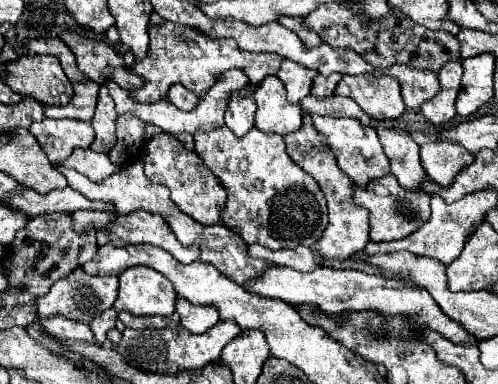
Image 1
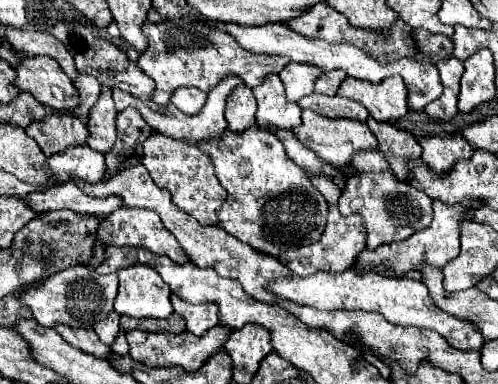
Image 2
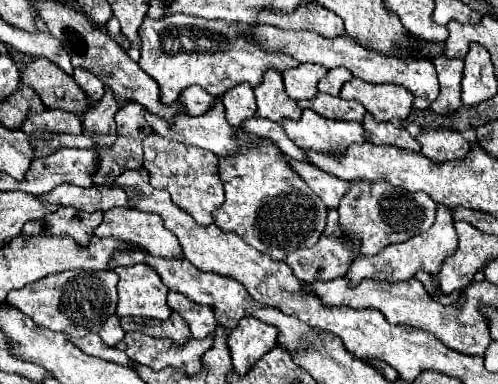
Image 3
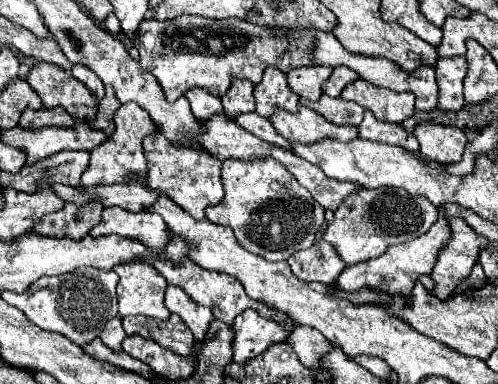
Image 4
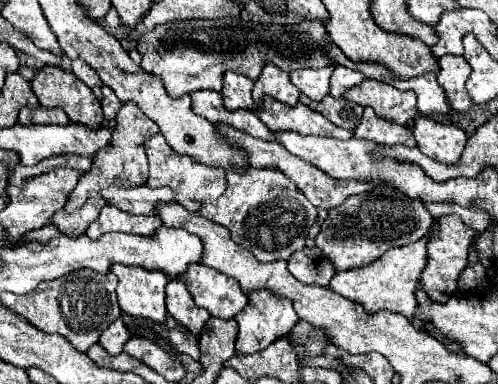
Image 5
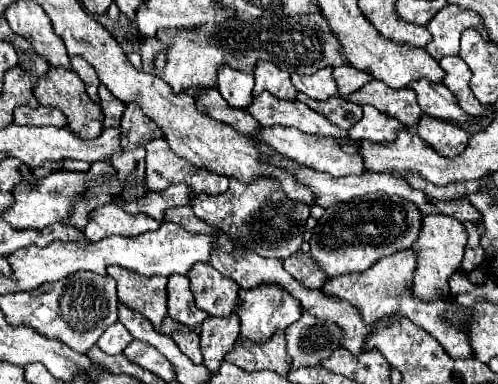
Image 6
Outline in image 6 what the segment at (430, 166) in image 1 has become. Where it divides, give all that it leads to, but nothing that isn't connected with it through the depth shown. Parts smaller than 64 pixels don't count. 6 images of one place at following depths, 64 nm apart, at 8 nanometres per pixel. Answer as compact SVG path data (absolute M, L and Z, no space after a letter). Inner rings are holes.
M422 114L420 122L416 126L416 134L432 148L436 148L438 154L446 158L454 158L464 152L468 134L454 124L448 124L444 120L436 120L432 116Z

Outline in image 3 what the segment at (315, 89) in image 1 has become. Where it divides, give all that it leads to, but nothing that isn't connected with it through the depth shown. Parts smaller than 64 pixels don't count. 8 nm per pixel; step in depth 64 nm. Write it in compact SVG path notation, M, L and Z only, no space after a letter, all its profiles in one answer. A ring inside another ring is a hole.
M336 68L330 70L320 82L318 82L318 92L326 92L332 96L338 96L340 88L344 86L344 82L348 82L352 78L352 74L346 68Z

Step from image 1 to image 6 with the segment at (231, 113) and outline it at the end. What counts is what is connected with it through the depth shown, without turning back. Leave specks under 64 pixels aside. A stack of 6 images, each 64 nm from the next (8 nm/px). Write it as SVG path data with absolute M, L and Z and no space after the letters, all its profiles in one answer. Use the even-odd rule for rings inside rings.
M228 66L220 68L218 90L230 108L246 108L248 104L252 104L252 88L254 88L252 74L244 74Z

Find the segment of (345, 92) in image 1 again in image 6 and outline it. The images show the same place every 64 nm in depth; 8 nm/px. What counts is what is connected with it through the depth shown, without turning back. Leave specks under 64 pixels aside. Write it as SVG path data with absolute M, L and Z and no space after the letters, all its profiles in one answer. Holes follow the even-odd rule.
M380 80L368 82L360 90L348 94L346 100L360 106L370 104L382 114L402 122L406 128L414 128L418 124L418 118L422 116L422 110L416 102L416 92L412 92L410 88L394 90L394 88L388 88Z

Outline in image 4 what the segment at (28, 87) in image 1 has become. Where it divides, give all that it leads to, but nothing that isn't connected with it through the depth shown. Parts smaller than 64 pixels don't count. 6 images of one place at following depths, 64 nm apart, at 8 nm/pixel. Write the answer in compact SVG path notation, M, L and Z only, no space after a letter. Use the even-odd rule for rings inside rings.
M36 62L28 72L26 82L42 98L44 108L62 106L78 120L92 120L96 116L96 98L70 72L48 62Z

